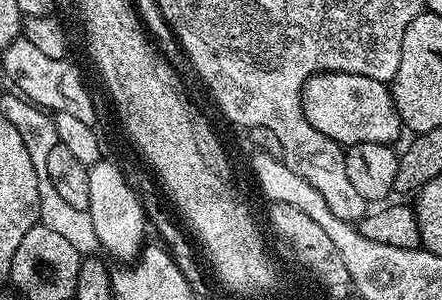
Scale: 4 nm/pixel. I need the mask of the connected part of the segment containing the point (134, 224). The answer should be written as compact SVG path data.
M101 159L88 170L90 205L88 212L97 232L101 248L118 261L133 260L143 250L144 233L148 220L139 194L135 193L121 169L114 163Z

